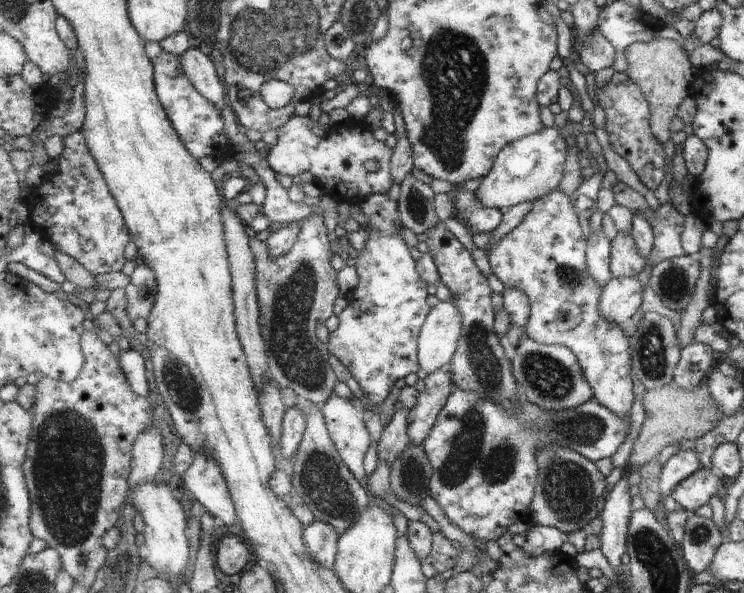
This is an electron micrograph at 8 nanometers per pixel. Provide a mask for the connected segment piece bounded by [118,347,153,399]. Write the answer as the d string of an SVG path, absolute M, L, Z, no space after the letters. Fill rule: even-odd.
M130 347L128 350L119 351L118 356L120 367L126 374L127 380L130 381L131 388L139 396L151 399L153 391L147 384L148 370L145 370L145 358L143 358L143 355Z

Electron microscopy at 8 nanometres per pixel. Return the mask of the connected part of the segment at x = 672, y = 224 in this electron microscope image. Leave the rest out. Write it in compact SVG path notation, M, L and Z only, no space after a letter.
M667 201L660 205L649 218L645 218L652 232L652 248L648 254L649 264L683 256L680 234L683 232L684 218Z

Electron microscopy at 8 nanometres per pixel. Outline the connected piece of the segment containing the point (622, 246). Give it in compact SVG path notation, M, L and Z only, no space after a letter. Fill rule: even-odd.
M630 230L625 234L617 232L610 240L608 267L614 278L636 277L643 270L645 263L644 259L637 254Z

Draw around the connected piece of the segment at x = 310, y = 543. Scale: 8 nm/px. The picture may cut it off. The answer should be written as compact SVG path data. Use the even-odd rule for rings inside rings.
M319 520L303 530L307 552L311 552L315 562L331 570L335 568L338 556L339 537L333 526Z

